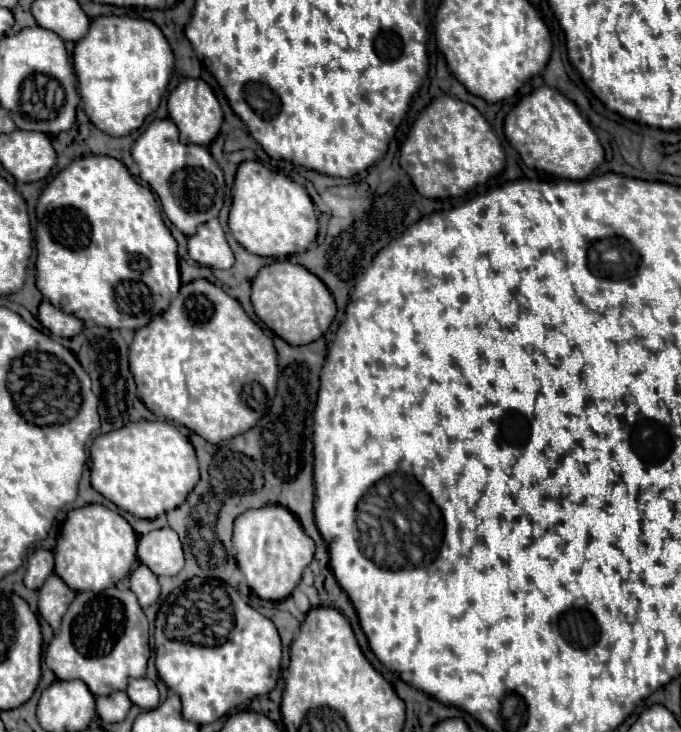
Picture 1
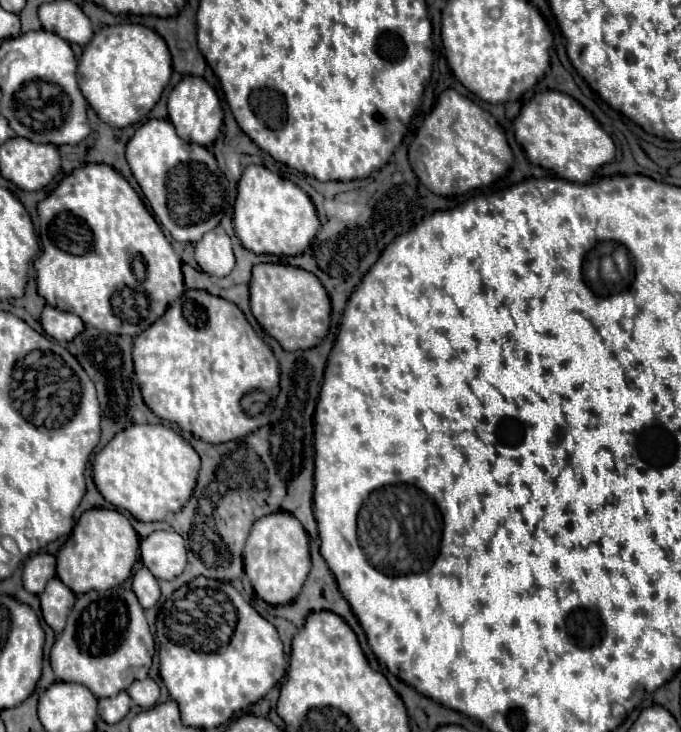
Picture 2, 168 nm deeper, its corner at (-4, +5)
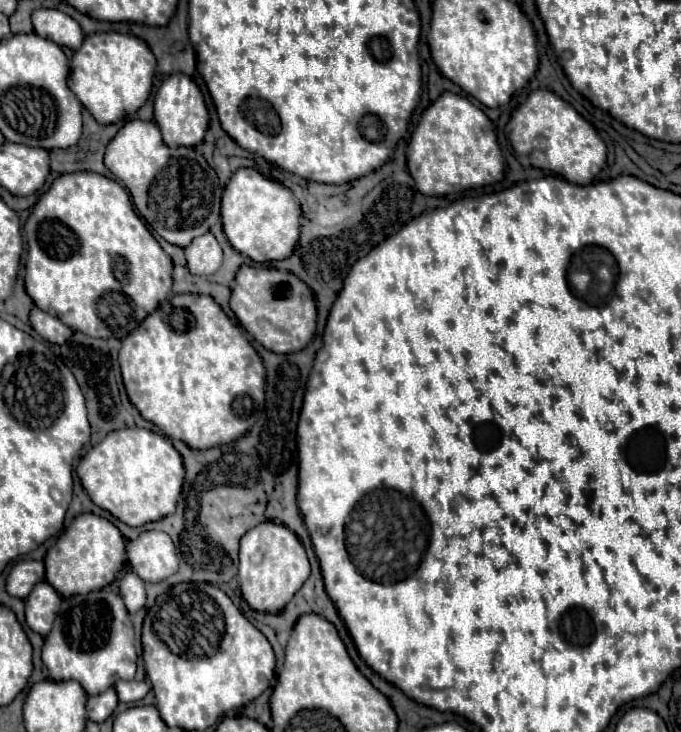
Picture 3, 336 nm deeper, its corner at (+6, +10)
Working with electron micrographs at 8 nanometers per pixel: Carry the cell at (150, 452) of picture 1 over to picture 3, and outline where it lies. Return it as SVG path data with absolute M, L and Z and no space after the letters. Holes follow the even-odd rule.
M122 428L106 434L78 462L76 472L92 502L128 526L142 526L172 514L184 482L180 452L166 436L148 428Z

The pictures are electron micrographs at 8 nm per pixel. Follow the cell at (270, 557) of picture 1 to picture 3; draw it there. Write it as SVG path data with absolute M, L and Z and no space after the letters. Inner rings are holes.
M262 522L240 540L238 584L246 602L258 612L280 612L310 574L310 562L298 536L284 524Z

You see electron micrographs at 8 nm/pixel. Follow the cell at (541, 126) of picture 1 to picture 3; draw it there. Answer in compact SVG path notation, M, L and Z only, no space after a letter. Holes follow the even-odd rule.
M534 90L508 122L508 140L522 166L534 166L562 176L572 184L590 184L606 164L606 144L568 102L550 90Z

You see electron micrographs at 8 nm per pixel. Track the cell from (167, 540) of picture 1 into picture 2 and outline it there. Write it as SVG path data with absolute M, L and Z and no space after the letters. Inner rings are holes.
M154 531L140 541L140 559L156 579L174 579L186 567L186 545L176 531Z

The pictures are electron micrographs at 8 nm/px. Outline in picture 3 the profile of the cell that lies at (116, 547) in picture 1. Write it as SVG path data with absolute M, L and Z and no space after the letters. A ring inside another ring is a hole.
M86 512L76 516L74 522L58 538L56 546L48 550L44 558L46 582L52 584L52 588L62 596L86 594L88 590L100 590L108 586L122 570L124 560L126 560L124 538L118 526L104 516Z

